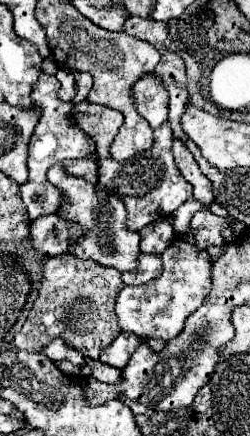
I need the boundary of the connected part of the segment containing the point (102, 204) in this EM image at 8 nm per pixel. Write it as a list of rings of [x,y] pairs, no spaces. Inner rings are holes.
[[[58,161],[48,169],[48,181],[58,187],[64,195],[64,203],[58,211],[58,217],[64,221],[78,223],[84,227],[84,235],[78,237],[76,243],[70,245],[70,255],[78,259],[92,259],[98,265],[108,265],[118,271],[132,271],[138,267],[138,255],[140,255],[140,235],[136,231],[128,231],[126,227],[126,207],[124,203],[110,195],[100,183],[90,183],[84,177],[68,175],[64,171],[64,165]]]

